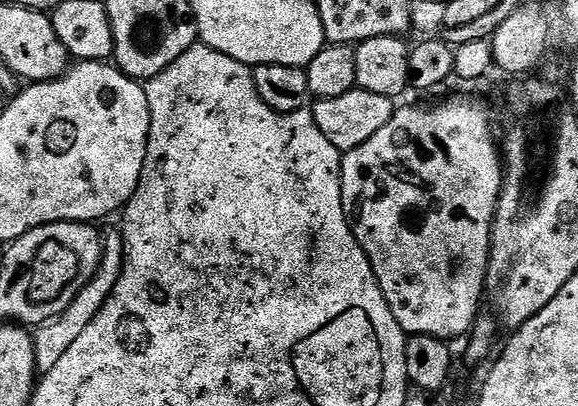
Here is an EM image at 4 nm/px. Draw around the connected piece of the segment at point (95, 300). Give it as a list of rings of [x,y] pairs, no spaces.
[[[113,230],[109,234],[107,232],[103,238],[103,246],[104,254],[101,257],[100,268],[96,272],[95,278],[76,295],[75,301],[64,314],[57,317],[56,320],[50,320],[34,329],[33,345],[35,346],[36,364],[42,375],[49,373],[71,348],[72,343],[79,338],[79,335],[87,330],[91,319],[95,318],[95,315],[102,309],[103,303],[110,296],[111,290],[115,288],[115,283],[121,277],[122,266],[125,264],[125,243],[120,231]]]

